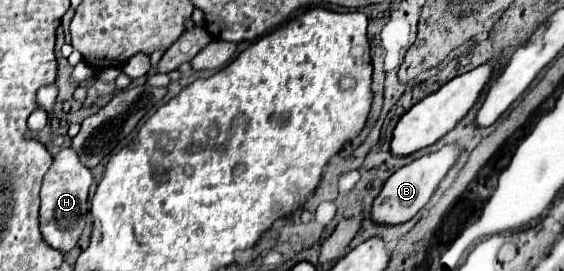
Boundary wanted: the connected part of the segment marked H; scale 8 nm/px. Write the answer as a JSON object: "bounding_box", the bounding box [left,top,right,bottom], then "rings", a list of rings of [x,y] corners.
{"bounding_box":[39,147,93,253],"rings":[[[63,147],[55,155],[53,165],[47,171],[41,187],[41,209],[39,209],[41,235],[45,243],[51,245],[53,249],[61,253],[69,253],[79,243],[89,215],[87,195],[89,195],[91,183],[93,183],[93,175],[87,167],[83,167],[83,163],[79,161],[79,155],[73,149]]]}

